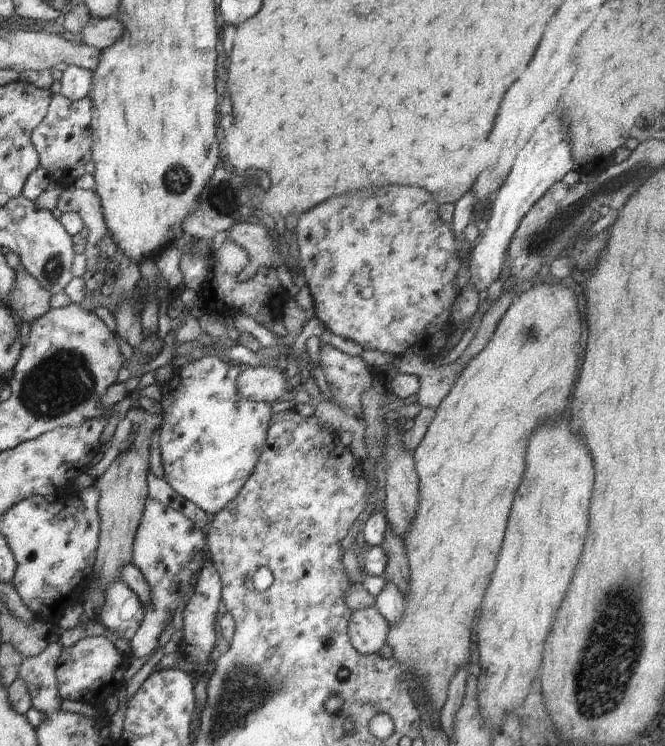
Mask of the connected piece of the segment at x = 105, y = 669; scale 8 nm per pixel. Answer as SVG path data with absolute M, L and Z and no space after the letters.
M104 636L86 637L74 646L62 647L55 669L60 697L90 705L100 704L110 694L110 688L114 690L116 684L124 684L124 671L132 659L133 657L118 652L116 646Z

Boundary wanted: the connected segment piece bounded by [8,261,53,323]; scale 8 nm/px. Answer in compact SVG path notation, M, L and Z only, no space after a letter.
M13 261L13 267L16 280L10 290L8 301L24 322L34 322L51 309L50 298L53 294L42 288L40 283L26 272L22 264Z

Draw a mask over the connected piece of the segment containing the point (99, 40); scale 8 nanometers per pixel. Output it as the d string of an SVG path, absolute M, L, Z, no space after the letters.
M91 18L75 39L101 51L116 44L122 38L122 34L124 34L124 26L118 18L104 20Z

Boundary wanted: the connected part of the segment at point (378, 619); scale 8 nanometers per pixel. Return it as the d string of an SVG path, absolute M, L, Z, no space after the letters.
M375 606L353 612L349 618L348 634L354 650L362 656L378 654L387 643L390 627Z

